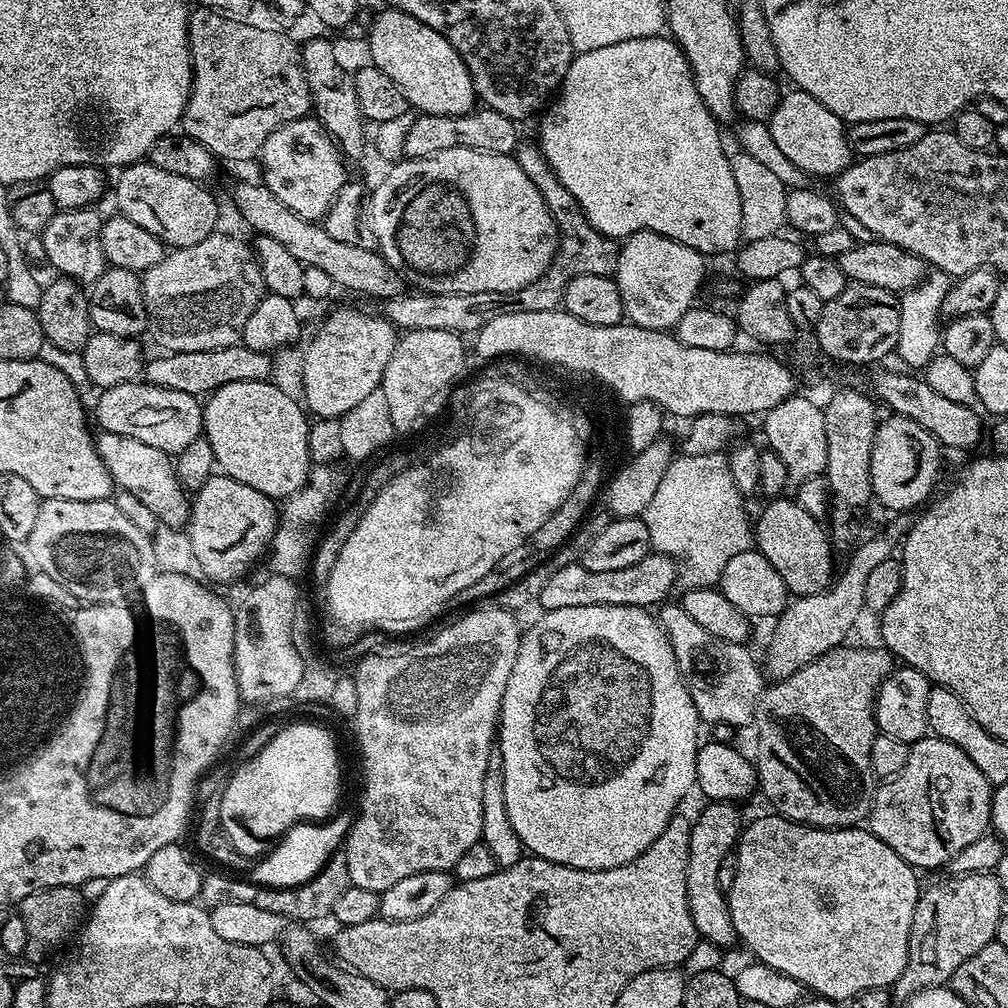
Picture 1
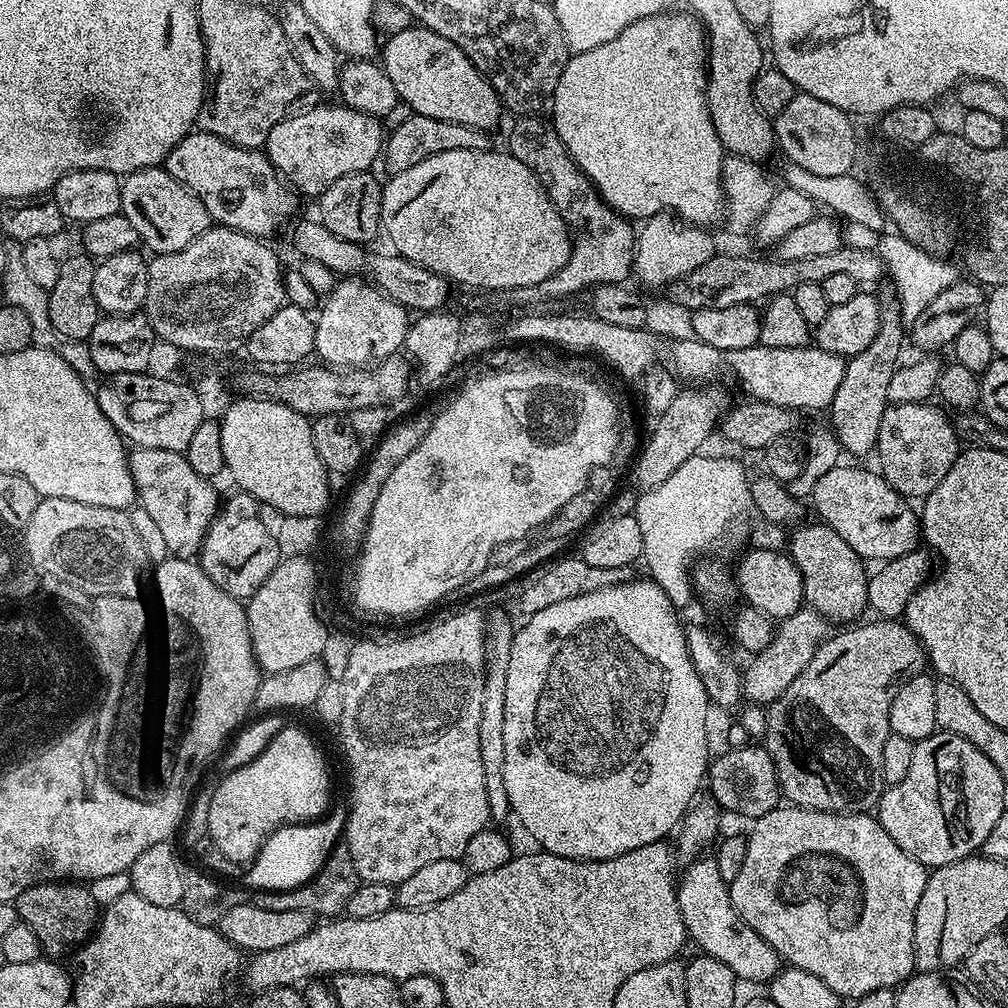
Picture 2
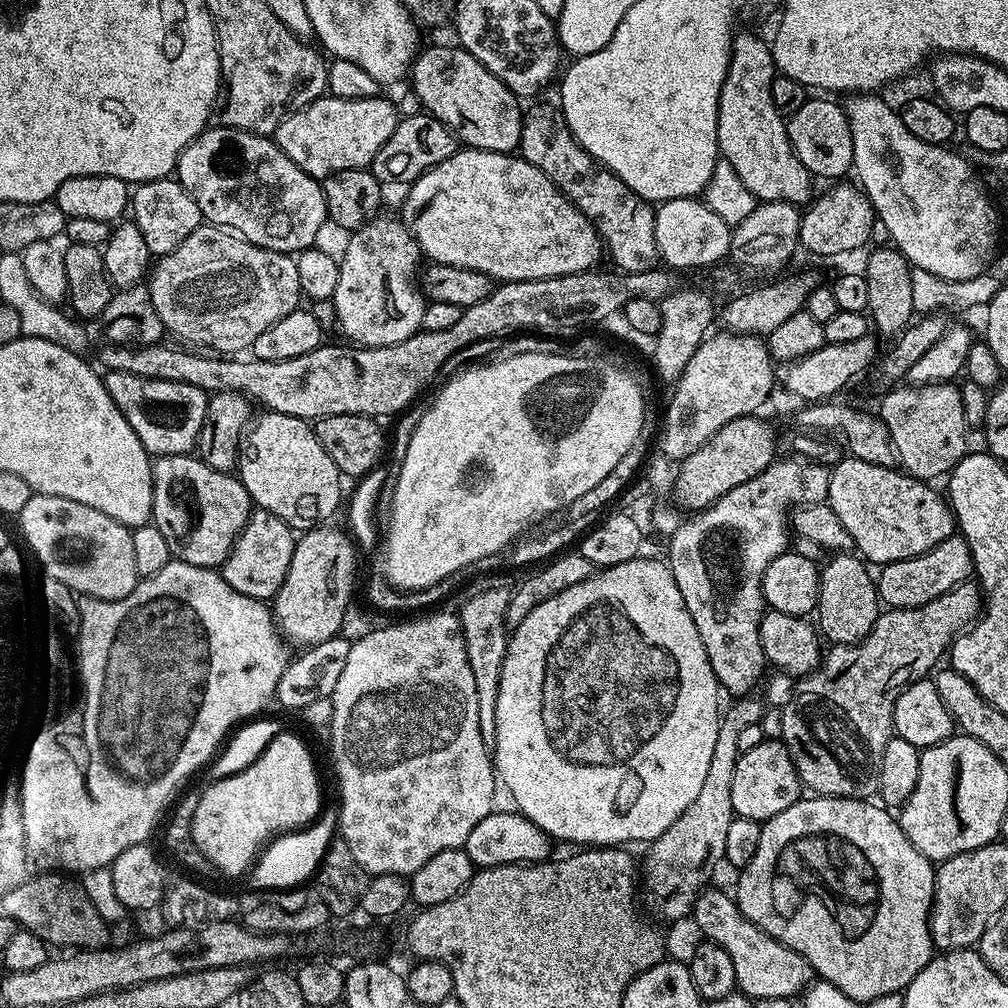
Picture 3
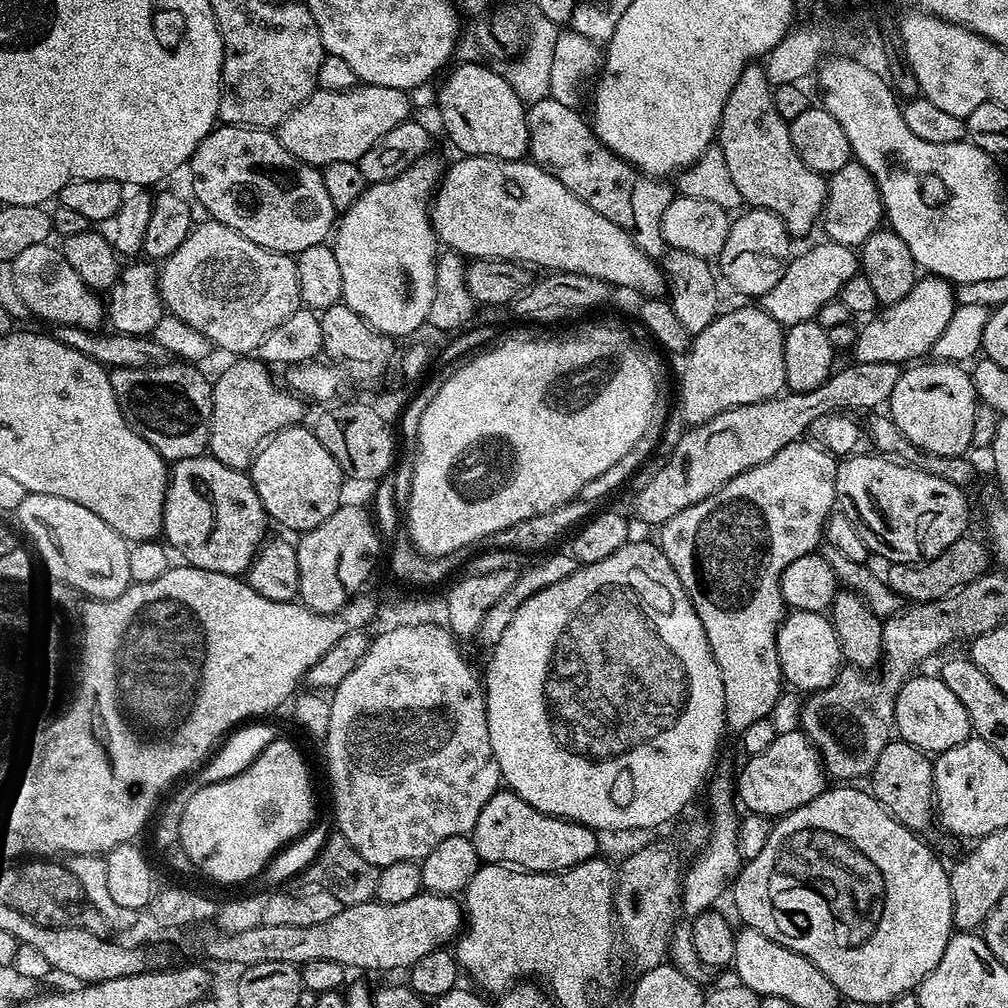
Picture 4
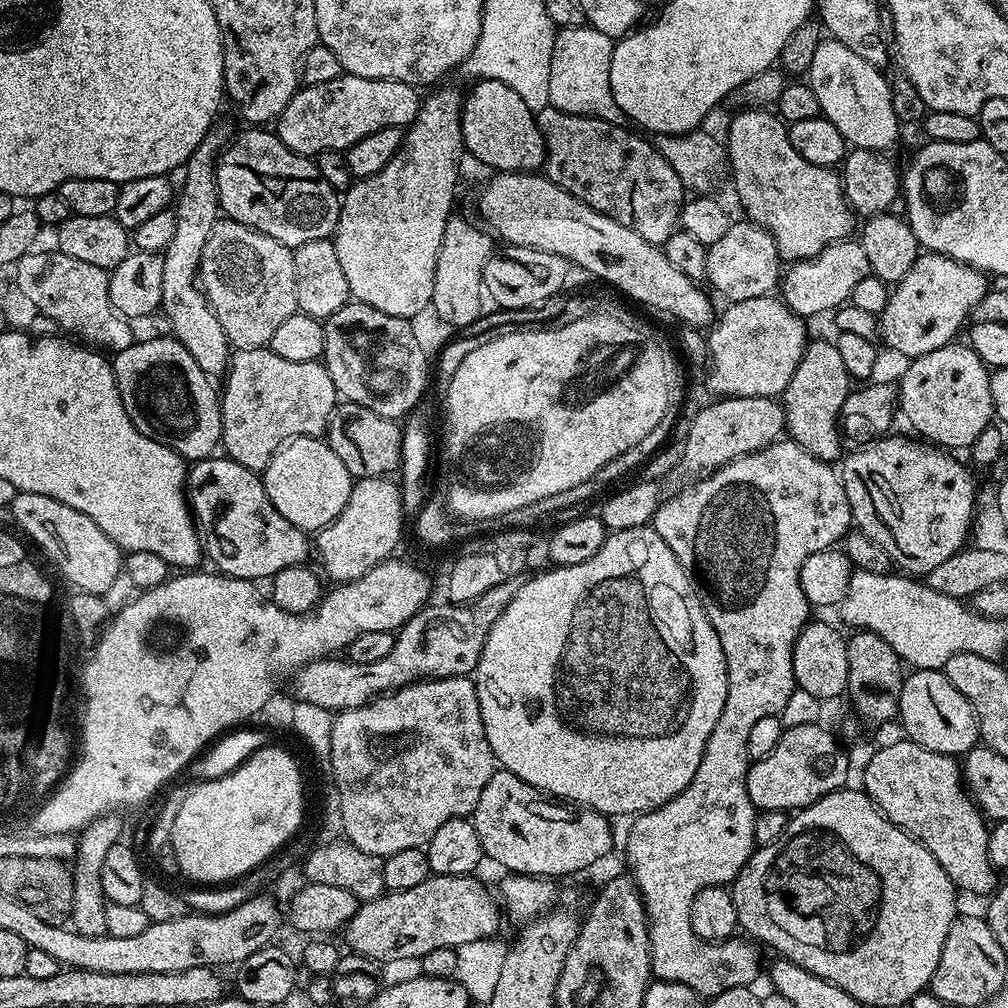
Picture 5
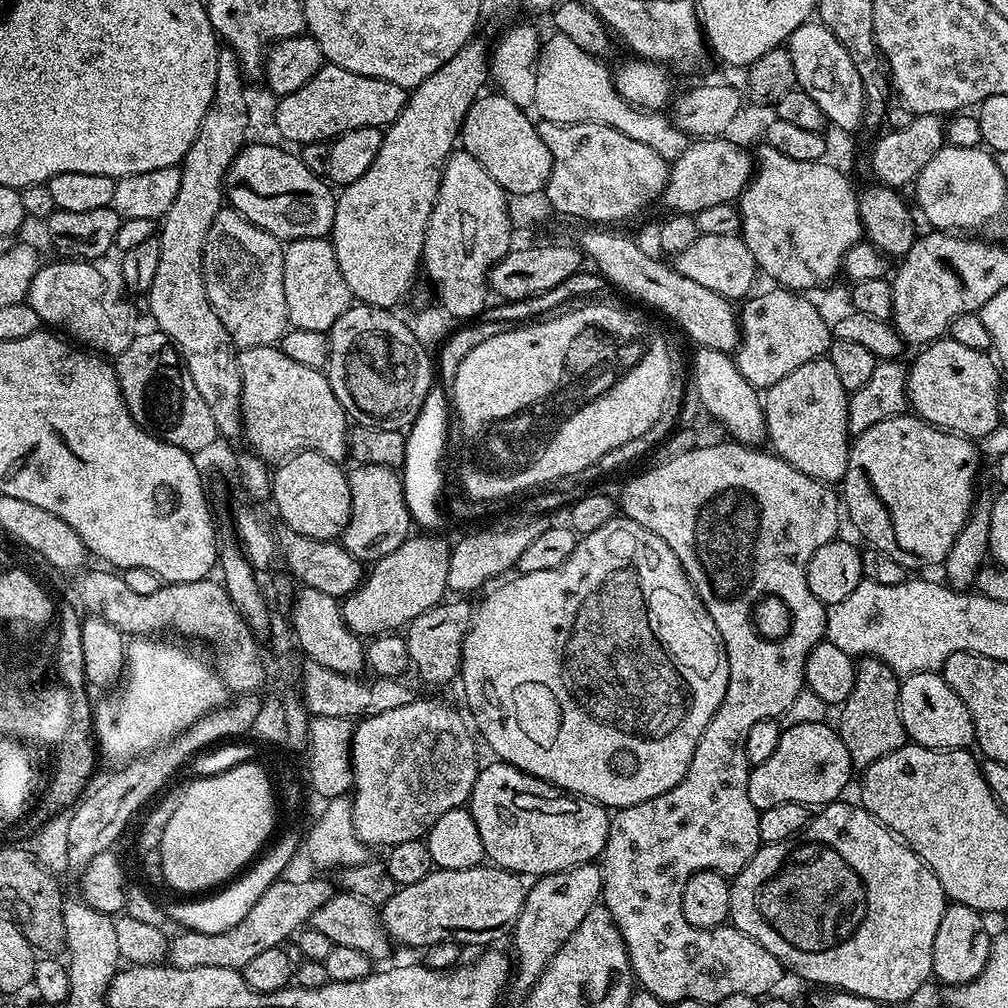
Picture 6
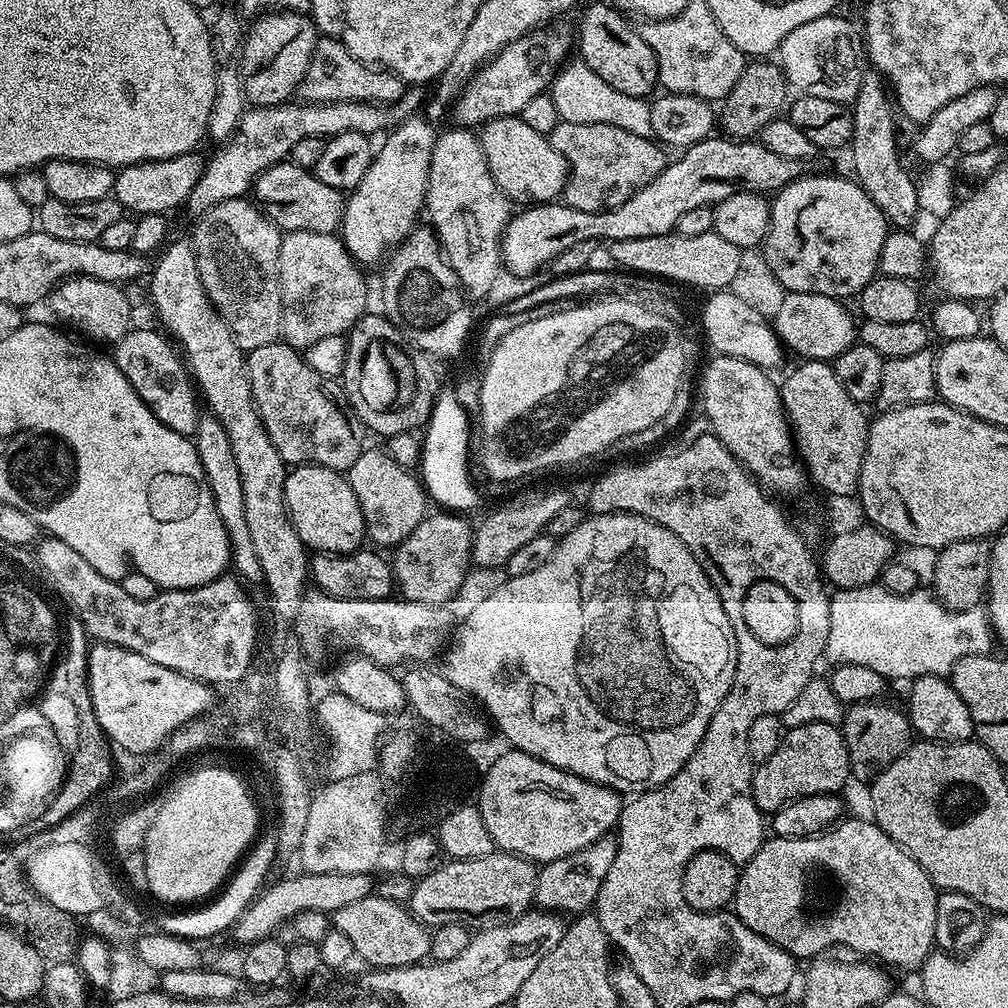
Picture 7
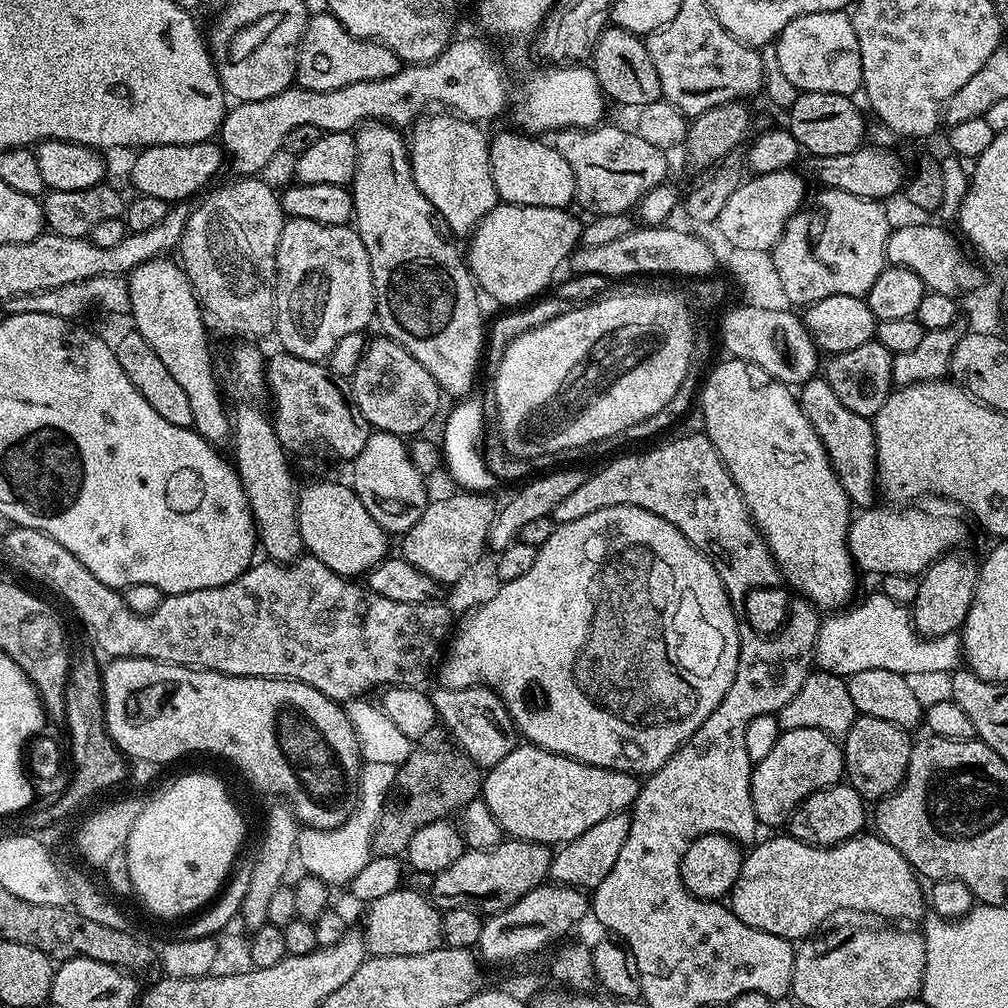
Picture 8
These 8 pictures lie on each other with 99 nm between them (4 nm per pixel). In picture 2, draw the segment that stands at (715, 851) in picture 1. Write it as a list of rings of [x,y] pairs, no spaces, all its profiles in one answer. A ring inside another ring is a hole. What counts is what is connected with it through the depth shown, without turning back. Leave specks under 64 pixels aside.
[[[704,854],[693,859],[678,880],[676,897],[678,910],[682,910],[682,922],[689,941],[697,944],[699,951],[705,956],[718,958],[718,962],[726,962],[730,970],[734,970],[737,981],[753,980],[763,985],[774,979],[782,967],[780,955],[771,948],[746,922],[736,913],[732,899],[728,893],[729,881],[722,878],[718,871],[715,855]]]

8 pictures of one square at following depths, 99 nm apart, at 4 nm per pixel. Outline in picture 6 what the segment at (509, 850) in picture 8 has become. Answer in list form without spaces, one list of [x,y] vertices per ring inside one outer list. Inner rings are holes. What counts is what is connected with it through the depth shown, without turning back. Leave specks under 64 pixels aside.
[[[487,863],[466,870],[436,868],[422,882],[397,887],[378,915],[389,937],[408,948],[423,950],[439,940],[455,940],[461,946],[492,946],[504,935],[505,939],[518,922],[518,914],[524,909],[525,891],[525,881],[517,873]]]

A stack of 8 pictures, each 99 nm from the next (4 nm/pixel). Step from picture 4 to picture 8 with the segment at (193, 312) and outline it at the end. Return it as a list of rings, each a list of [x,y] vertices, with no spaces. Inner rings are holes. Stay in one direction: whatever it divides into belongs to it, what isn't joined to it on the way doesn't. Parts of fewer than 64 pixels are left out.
[[[236,178],[233,184],[213,187],[203,197],[205,200],[193,207],[178,249],[179,263],[192,283],[203,311],[240,336],[236,338],[251,338],[256,342],[263,336],[271,337],[276,331],[276,251],[286,219],[278,192],[260,179],[264,178]]]

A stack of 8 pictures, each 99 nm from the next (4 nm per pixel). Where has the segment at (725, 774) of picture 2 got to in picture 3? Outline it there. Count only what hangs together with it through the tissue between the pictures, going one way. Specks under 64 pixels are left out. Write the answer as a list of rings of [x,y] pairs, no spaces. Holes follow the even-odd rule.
[[[764,739],[761,744],[754,746],[754,750],[741,752],[734,766],[734,778],[730,781],[730,802],[736,816],[759,820],[761,822],[774,818],[774,814],[782,814],[786,806],[794,806],[796,800],[801,799],[802,785],[794,762],[786,750],[786,746],[780,740]]]

